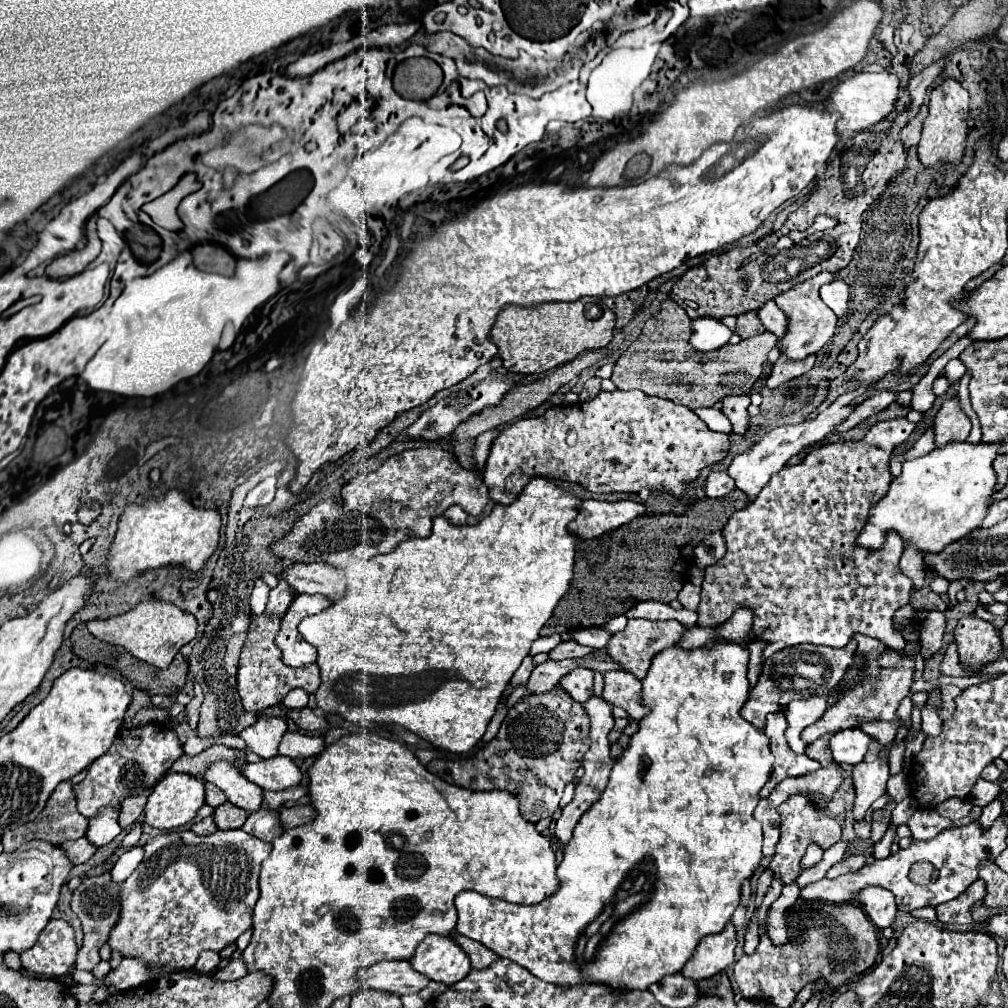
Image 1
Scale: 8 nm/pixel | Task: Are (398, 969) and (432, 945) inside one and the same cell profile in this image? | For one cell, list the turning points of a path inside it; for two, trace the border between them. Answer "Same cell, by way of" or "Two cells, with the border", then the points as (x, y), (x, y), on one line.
Two cells, with the border (408, 959), (410, 965), (419, 974), (426, 976), (427, 978), (429, 978), (429, 980), (432, 981)

